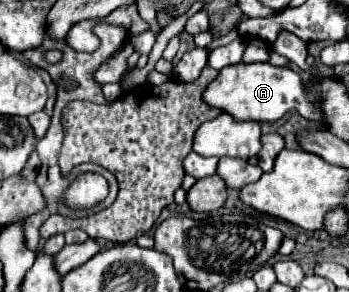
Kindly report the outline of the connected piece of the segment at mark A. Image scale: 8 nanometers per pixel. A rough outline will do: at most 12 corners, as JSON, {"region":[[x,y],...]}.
{"region":[[270,63],[224,67],[204,91],[238,121],[290,109],[326,121],[300,75]]}

